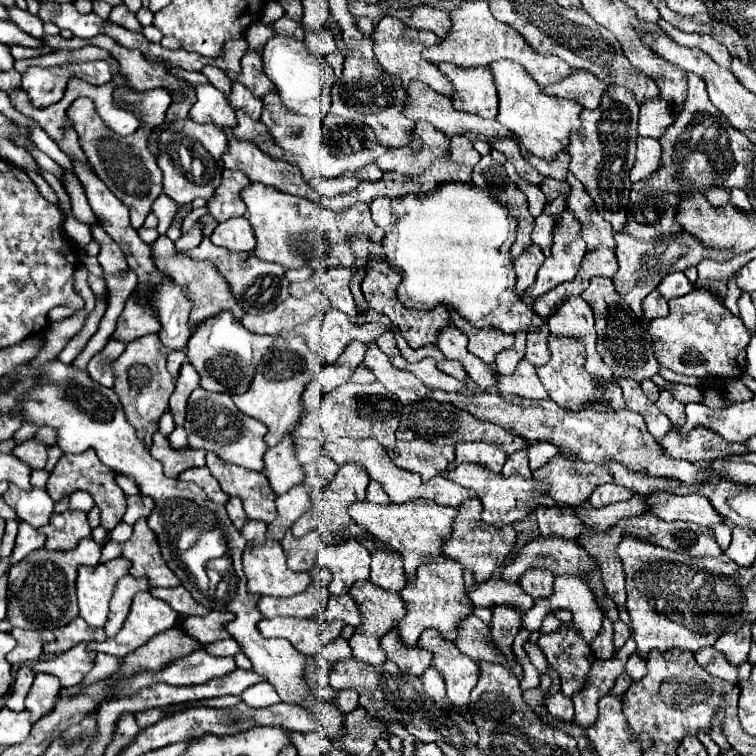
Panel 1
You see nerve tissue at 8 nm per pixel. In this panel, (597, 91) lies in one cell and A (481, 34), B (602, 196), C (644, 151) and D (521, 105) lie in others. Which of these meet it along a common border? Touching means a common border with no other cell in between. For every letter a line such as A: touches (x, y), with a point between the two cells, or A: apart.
A: touches (560, 80)
B: touches (600, 102)
C: apart
D: touches (563, 97)

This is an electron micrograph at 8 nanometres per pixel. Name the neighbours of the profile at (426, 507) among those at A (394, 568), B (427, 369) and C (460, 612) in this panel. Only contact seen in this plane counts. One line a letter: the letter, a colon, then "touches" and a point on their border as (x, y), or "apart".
A: touches (403, 566)
B: apart
C: touches (416, 572)

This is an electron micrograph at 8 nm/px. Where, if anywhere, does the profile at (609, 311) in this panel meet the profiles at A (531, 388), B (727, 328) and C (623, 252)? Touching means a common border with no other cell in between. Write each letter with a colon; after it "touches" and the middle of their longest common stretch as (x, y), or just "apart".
A: apart
B: touches (652, 345)
C: touches (625, 301)

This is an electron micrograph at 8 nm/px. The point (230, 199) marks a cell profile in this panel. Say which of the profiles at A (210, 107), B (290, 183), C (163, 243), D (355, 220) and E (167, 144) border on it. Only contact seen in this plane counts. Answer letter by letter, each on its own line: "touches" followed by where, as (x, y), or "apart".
A: apart
B: touches (240, 171)
C: apart
D: touches (243, 199)
E: touches (218, 186)

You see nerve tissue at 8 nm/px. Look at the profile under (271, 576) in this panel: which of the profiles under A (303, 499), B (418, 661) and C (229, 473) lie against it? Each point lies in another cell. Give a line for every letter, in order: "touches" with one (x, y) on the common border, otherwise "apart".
A: touches (268, 536)
B: apart
C: touches (258, 520)

